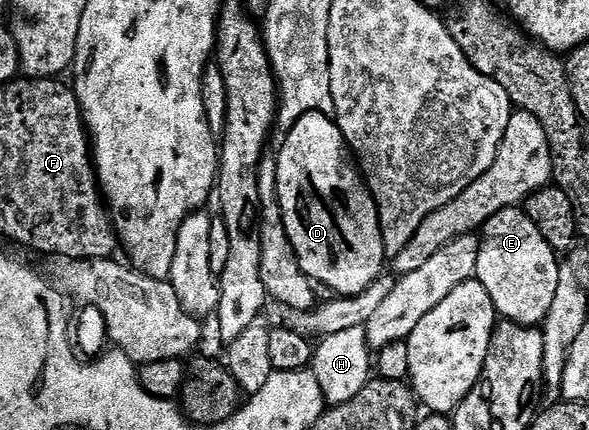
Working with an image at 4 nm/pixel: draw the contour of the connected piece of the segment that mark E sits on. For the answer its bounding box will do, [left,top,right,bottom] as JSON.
[475,207,561,325]

